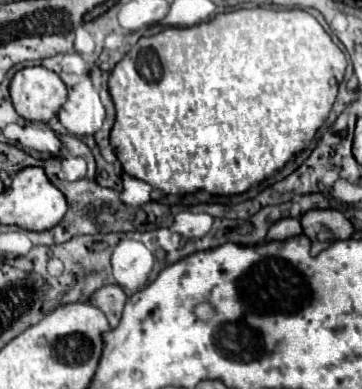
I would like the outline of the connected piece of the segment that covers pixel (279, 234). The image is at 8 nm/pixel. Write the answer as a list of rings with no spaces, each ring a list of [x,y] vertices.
[[[284,218],[278,220],[276,224],[272,224],[272,228],[268,230],[268,240],[286,240],[292,236],[300,236],[302,234],[302,224],[296,218]]]

